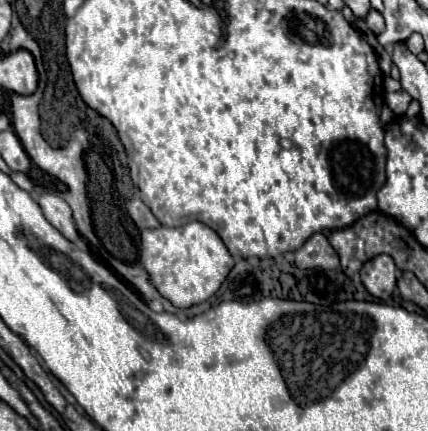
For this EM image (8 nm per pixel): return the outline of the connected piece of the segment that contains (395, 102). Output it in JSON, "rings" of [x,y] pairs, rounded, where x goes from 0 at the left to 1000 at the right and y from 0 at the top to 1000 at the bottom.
{"rings":[[[942,206],[904,220],[904,244],[914,248],[914,258],[918,258],[928,271],[937,271],[937,267],[951,258],[956,239],[960,239],[960,220],[956,220],[951,211],[942,211]]]}

